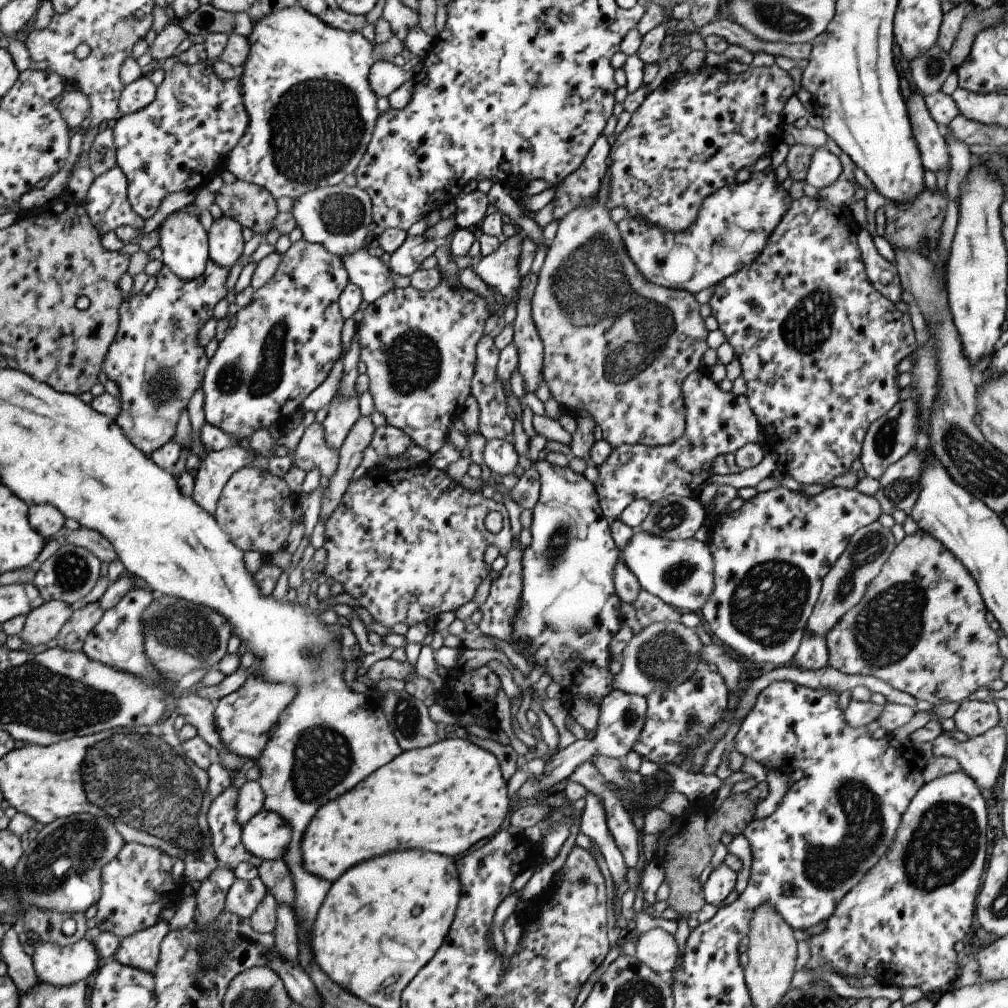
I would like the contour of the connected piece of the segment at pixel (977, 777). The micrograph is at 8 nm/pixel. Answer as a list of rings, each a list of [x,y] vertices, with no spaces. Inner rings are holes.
[[[997,725],[970,739],[958,737],[955,740],[953,737],[948,733],[941,732],[935,740],[931,741],[932,754],[936,757],[956,758],[962,771],[970,776],[979,788],[991,788],[999,778],[999,772],[1001,772],[1001,766],[1003,766],[1006,757],[1005,731]]]

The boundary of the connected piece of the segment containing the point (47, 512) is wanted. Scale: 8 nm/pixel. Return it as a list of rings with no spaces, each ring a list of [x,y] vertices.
[[[50,504],[28,505],[26,515],[31,528],[45,540],[58,537],[63,532],[63,513]]]

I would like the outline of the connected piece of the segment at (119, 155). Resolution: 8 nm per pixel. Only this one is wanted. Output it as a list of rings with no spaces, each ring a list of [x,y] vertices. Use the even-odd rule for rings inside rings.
[[[171,55],[163,62],[162,69],[164,78],[156,86],[155,98],[141,110],[121,115],[110,124],[116,165],[127,179],[126,197],[129,206],[143,220],[153,216],[167,193],[179,190],[198,191],[213,176],[219,176],[226,168],[227,155],[243,136],[248,123],[236,77],[226,81],[219,80],[207,58],[192,65],[184,65],[176,56]]]

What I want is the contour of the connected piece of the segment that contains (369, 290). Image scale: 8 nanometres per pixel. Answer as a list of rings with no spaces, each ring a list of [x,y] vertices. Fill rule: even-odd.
[[[366,247],[340,258],[349,283],[360,288],[365,302],[370,303],[394,288],[388,268]]]

